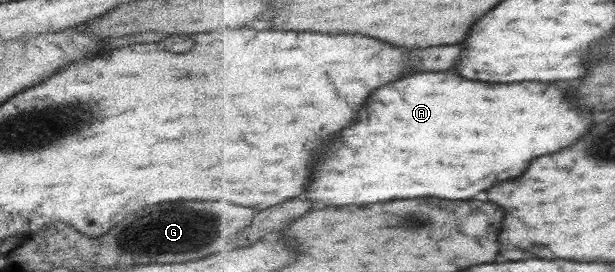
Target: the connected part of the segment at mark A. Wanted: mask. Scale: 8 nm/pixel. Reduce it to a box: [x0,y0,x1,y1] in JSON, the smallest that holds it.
[309,73,593,205]

